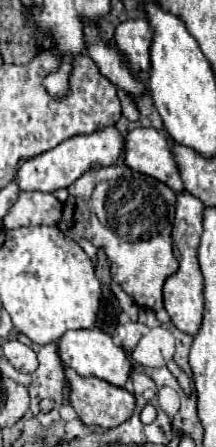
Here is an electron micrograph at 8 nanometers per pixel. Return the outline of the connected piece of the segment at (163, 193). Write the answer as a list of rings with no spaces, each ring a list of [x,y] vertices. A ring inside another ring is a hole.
[[[121,165],[93,169],[81,175],[67,191],[69,191],[69,201],[63,205],[63,219],[59,223],[59,229],[71,239],[85,237],[91,243],[103,247],[111,263],[113,281],[117,281],[139,307],[147,307],[151,311],[161,309],[163,283],[179,269],[179,263],[173,255],[173,239],[171,239],[177,195],[173,195],[173,191],[161,181],[147,177],[143,173],[135,173],[129,167],[121,167]]]

